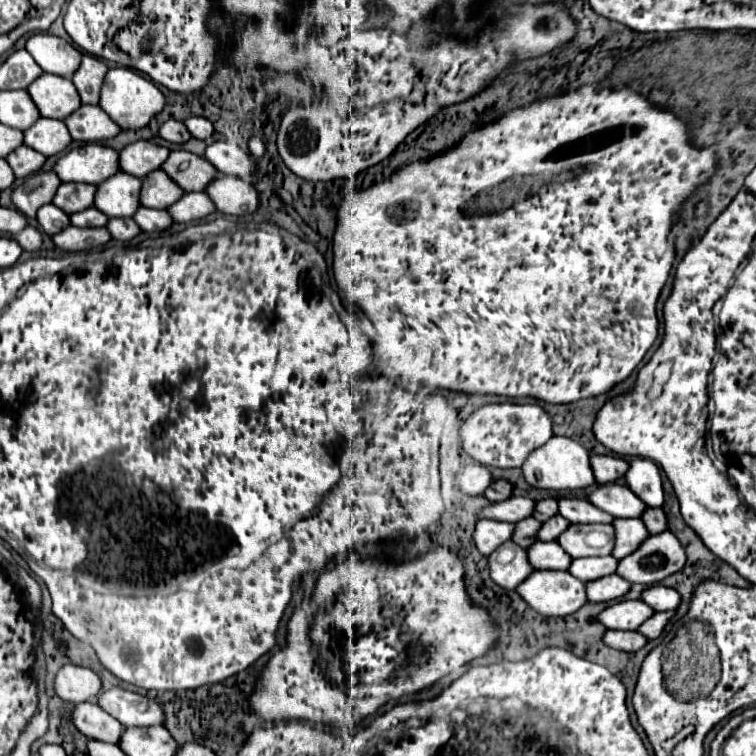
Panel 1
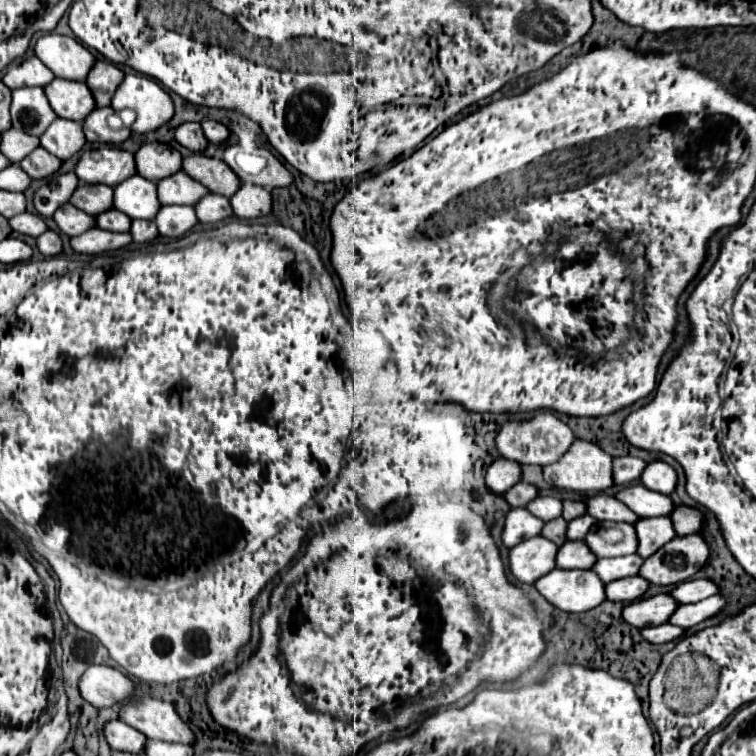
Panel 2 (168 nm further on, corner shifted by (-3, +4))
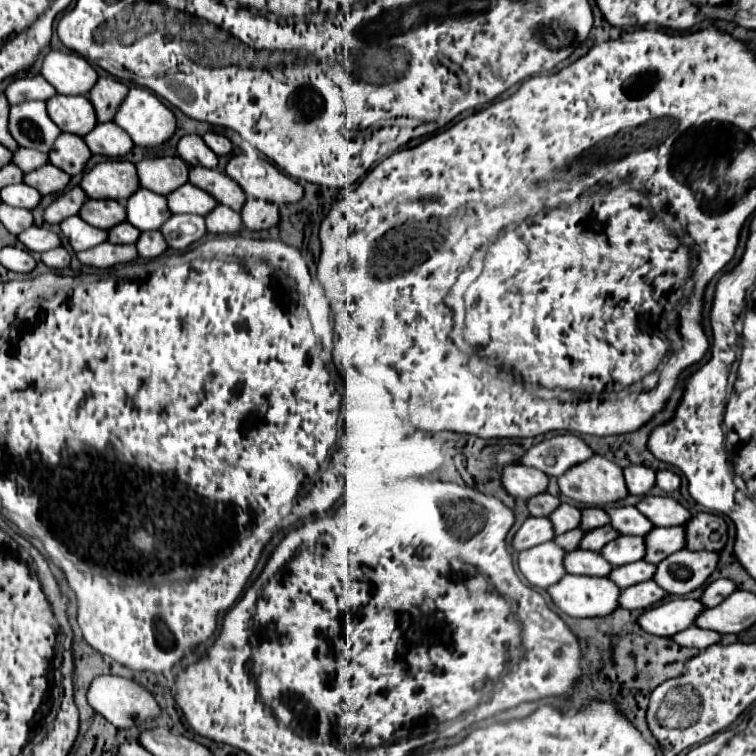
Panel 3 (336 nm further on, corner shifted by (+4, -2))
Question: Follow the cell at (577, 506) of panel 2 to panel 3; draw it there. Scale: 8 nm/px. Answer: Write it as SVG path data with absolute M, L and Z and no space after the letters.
M585 507L585 519L581 521L581 529L583 531L591 531L591 529L597 529L597 527L603 527L603 525L609 525L611 521L607 519L607 511L601 509L601 507Z

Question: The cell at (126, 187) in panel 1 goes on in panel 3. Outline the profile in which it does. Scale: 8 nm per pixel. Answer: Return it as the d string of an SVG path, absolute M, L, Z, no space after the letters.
M143 187L127 199L125 207L127 207L127 221L139 231L157 231L173 215L167 207L165 197Z

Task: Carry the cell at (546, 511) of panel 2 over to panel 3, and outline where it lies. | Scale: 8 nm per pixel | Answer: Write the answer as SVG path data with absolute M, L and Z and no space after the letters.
M563 503L557 511L553 511L553 515L549 519L553 521L555 533L561 535L565 531L571 531L571 529L579 527L579 523L581 523L581 509Z

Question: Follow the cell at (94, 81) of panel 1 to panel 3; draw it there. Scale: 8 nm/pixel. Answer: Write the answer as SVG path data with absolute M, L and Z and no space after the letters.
M99 77L93 91L89 93L89 99L95 107L99 123L113 121L113 117L115 117L119 105L123 103L123 99L127 97L127 93L129 93L129 87L123 81L115 79L115 77Z

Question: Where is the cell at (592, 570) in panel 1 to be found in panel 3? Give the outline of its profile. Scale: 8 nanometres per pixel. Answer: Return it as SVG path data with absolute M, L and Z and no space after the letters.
M635 561L635 563L629 563L629 565L615 567L609 577L621 589L625 589L625 587L631 587L631 585L637 585L637 583L643 583L643 581L653 579L655 571L657 571L657 565L651 565L647 561Z

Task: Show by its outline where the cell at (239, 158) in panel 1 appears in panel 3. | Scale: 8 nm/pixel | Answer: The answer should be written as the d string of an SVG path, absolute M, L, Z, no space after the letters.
M265 161L265 177L257 177L257 175L249 175L243 177L241 167L229 167L227 169L229 177L235 181L245 181L241 183L241 187L245 189L245 193L249 197L255 199L265 199L269 203L275 205L283 205L283 203L297 203L303 197L303 187L293 181L289 175L285 175L283 171L279 171L273 163Z

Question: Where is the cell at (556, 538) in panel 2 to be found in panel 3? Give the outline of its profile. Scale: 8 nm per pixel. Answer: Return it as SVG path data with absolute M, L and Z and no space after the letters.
M573 529L573 531L567 531L563 535L557 535L555 537L555 543L559 543L565 551L575 551L583 539L583 529Z

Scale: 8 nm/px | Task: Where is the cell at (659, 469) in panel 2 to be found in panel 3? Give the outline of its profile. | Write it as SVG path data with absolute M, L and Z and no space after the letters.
M657 471L657 487L661 487L667 493L673 493L681 487L681 477L673 471Z

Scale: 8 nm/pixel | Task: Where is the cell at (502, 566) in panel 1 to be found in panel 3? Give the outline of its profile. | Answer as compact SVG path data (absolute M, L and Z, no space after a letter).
M543 543L519 553L519 571L533 585L547 589L567 575L563 565L565 551L555 543Z

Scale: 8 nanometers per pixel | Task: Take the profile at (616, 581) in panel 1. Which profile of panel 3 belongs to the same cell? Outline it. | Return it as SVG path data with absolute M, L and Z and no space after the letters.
M645 581L641 585L633 585L621 591L621 607L625 609L651 609L655 603L663 601L669 593L659 587L655 581Z

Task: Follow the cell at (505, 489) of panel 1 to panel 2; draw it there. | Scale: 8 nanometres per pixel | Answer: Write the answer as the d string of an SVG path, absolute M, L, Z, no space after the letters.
M516 483L514 487L510 487L506 493L504 493L504 499L508 501L510 507L524 507L528 501L532 501L534 497L538 495L538 489L530 483Z

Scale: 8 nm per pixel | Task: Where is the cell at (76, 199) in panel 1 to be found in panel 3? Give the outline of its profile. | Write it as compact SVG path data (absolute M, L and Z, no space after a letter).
M89 199L81 209L79 217L83 221L89 221L93 227L111 229L115 227L115 223L123 223L127 219L125 203L111 201L111 199L97 199L97 201Z

